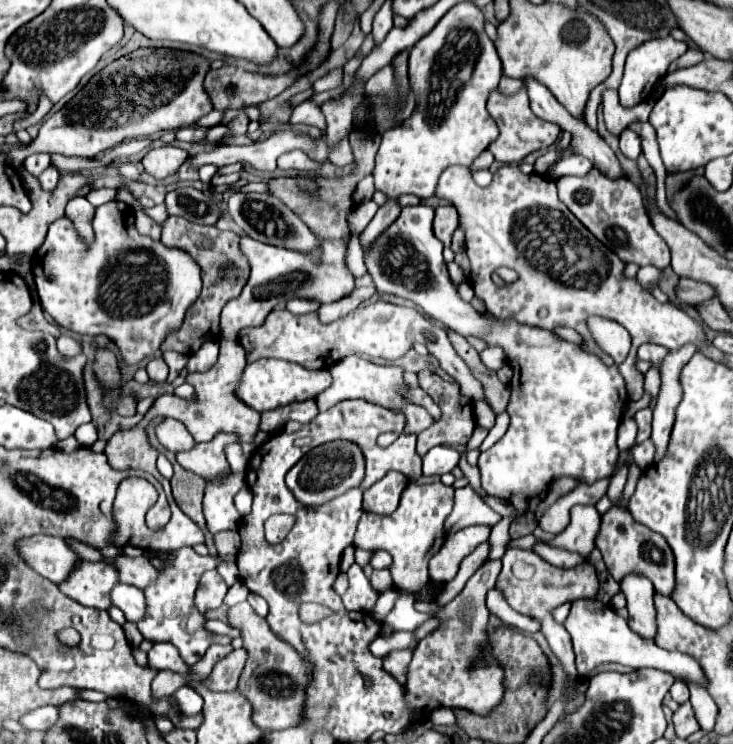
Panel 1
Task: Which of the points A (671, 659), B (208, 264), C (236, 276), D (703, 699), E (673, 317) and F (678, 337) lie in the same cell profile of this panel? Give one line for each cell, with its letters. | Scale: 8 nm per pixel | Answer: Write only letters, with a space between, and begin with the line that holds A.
A
B C
D
E F

